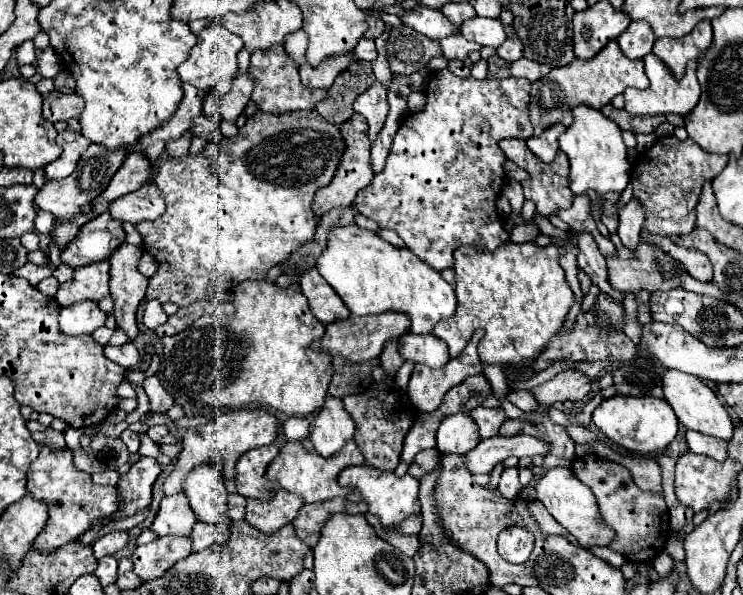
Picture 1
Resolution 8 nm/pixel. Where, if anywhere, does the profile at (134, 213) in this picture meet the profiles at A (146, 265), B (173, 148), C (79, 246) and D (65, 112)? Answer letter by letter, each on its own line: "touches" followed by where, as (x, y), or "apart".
A: apart
B: apart
C: touches (114, 218)
D: apart

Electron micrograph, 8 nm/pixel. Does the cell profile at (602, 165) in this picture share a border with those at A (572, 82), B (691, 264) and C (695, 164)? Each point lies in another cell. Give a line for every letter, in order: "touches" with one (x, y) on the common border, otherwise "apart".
A: touches (578, 105)
B: apart
C: touches (631, 171)

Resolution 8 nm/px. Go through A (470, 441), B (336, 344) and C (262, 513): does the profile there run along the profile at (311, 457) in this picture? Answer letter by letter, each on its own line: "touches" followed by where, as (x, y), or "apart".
A: apart
B: apart
C: touches (295, 493)

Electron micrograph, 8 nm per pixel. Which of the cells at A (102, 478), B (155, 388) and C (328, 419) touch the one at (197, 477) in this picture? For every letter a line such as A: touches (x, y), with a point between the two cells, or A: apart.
A: apart
B: apart
C: apart

